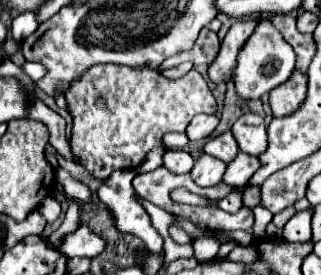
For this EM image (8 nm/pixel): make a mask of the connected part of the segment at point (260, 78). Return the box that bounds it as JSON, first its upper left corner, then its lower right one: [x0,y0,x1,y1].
[233,21,295,99]

